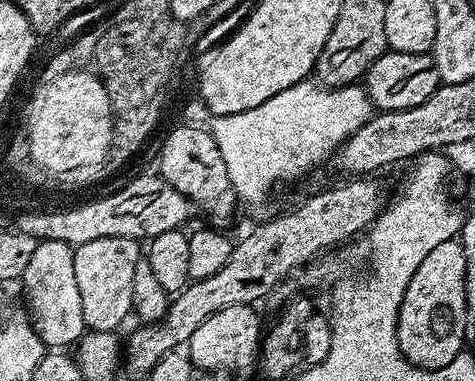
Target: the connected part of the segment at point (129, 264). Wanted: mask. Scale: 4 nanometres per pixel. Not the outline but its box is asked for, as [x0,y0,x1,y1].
[74,236,144,332]

